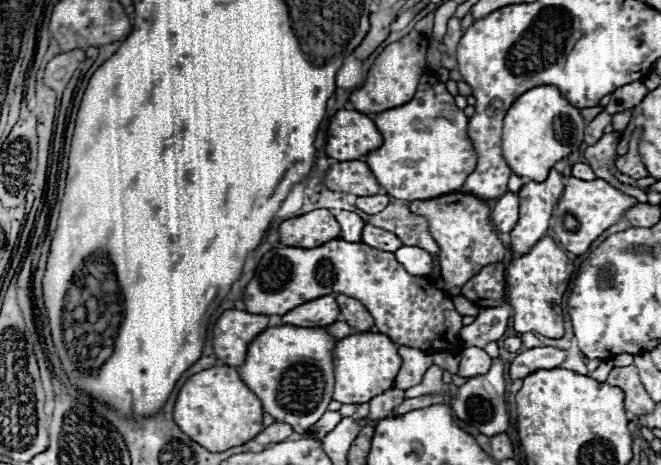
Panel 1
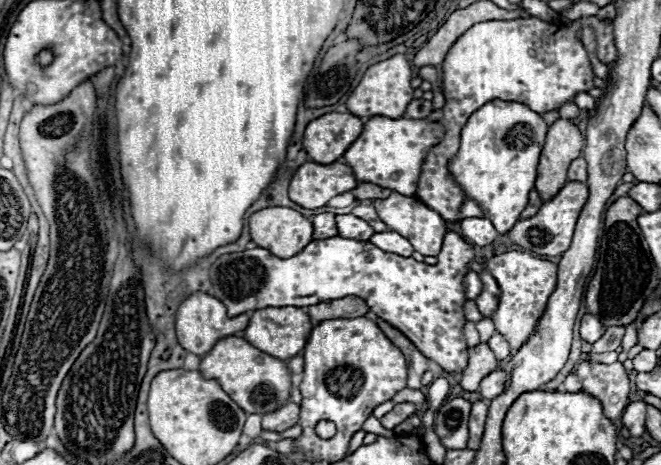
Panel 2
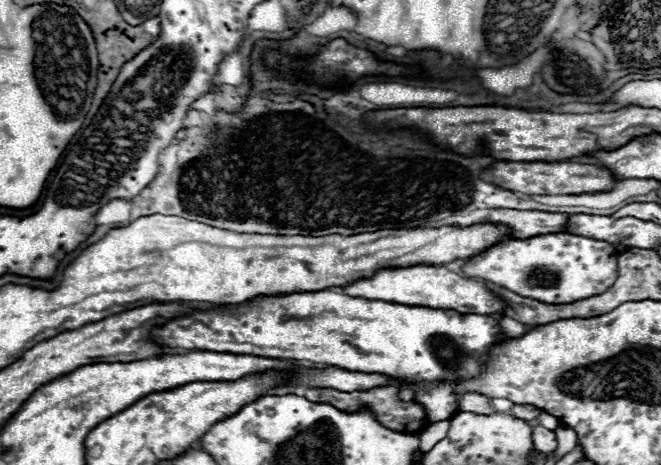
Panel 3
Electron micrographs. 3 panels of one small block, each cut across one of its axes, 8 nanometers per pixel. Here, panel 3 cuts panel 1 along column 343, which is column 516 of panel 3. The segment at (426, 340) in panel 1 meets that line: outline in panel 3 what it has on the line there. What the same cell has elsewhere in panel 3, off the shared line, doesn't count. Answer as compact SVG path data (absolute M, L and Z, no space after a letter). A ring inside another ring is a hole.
M542 234L532 236L526 240L504 240L486 252L470 258L462 266L462 274L466 278L482 278L484 282L498 284L506 290L512 290L514 294L520 294L524 298L536 298L540 302L576 302L580 298L590 298L592 294L604 294L604 290L612 288L612 282L618 278L618 252L610 242L604 240L592 240L586 236L576 234Z

